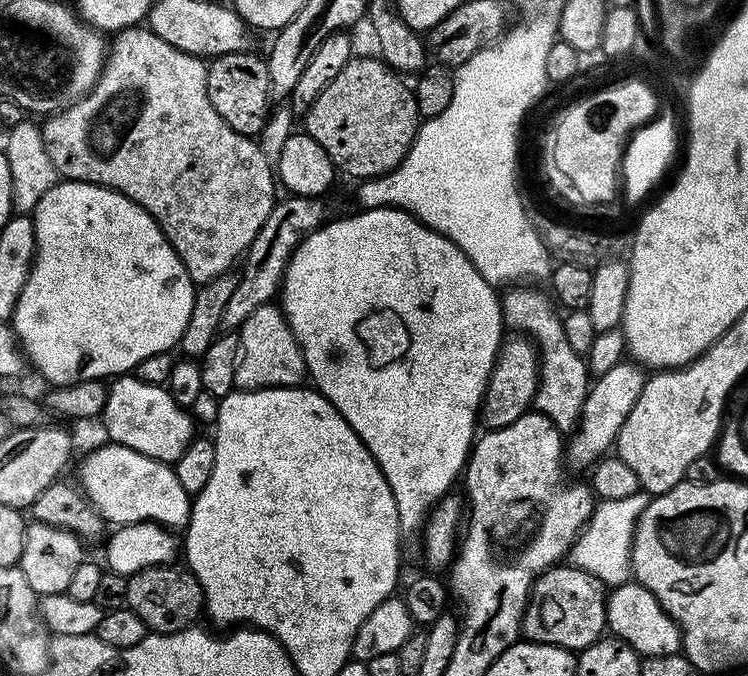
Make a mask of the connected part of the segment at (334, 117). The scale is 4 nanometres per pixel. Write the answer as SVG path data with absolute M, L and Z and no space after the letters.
M353 55L302 116L303 131L330 154L343 175L356 176L357 181L395 170L406 158L422 123L415 91L404 85L405 77L372 56Z

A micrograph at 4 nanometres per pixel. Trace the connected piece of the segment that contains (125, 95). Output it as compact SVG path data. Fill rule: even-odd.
M137 26L134 28L123 28L122 31L115 33L113 42L111 41L110 47L106 52L106 59L104 61L104 69L100 72L100 77L98 78L98 82L94 85L91 92L88 93L87 96L82 100L76 101L75 104L69 104L67 108L51 113L47 117L48 120L42 124L43 135L46 153L50 156L50 161L53 162L56 167L59 175L63 177L65 180L81 180L82 182L86 182L87 184L101 184L104 188L113 188L115 192L118 194L122 194L126 198L130 198L136 203L138 206L142 206L147 210L150 214L150 218L154 218L154 222L159 228L162 230L162 234L167 238L170 242L170 246L176 253L178 254L178 258L184 263L186 266L186 274L190 274L190 278L192 279L193 285L199 286L205 284L206 282L210 282L214 278L218 278L219 276L229 275L237 267L238 261L247 253L247 250L250 245L254 242L254 238L258 234L258 230L262 230L262 226L266 222L266 218L270 218L270 210L272 207L276 205L278 199L278 193L276 193L276 188L278 189L278 180L274 175L274 164L270 159L268 160L268 156L263 152L262 149L256 145L257 141L253 139L251 136L243 136L242 134L238 134L234 130L230 130L230 126L226 126L226 122L222 122L222 118L218 114L218 110L214 110L214 106L210 102L210 94L206 90L206 74L208 73L208 64L205 63L203 59L199 56L191 56L190 54L186 54L182 50L178 50L174 46L170 46L170 42L162 42L162 38L158 38L158 34L154 34L151 30L146 26Z

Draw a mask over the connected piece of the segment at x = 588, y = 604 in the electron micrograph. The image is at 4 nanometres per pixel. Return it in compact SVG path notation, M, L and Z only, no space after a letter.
M564 562L539 573L524 611L522 636L534 644L553 644L579 654L605 635L609 589L594 574Z

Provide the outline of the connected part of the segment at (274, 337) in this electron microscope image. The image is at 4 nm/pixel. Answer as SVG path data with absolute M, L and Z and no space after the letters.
M273 302L258 306L250 318L238 330L240 338L240 361L234 370L234 382L241 392L253 392L263 388L295 388L305 383L308 367L304 352L292 333L292 327L284 317L284 309Z

